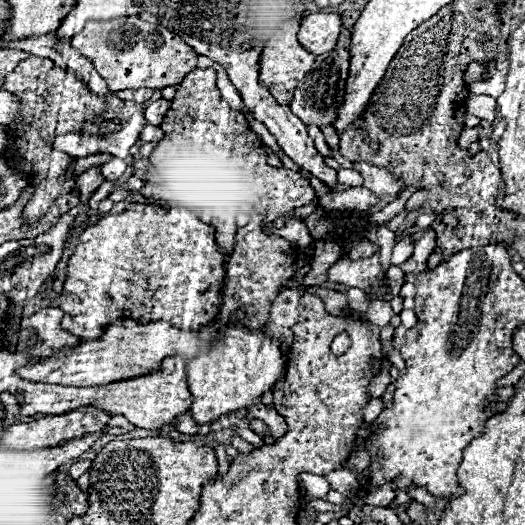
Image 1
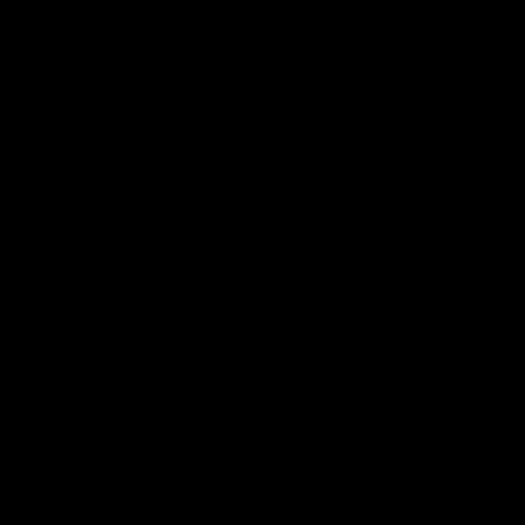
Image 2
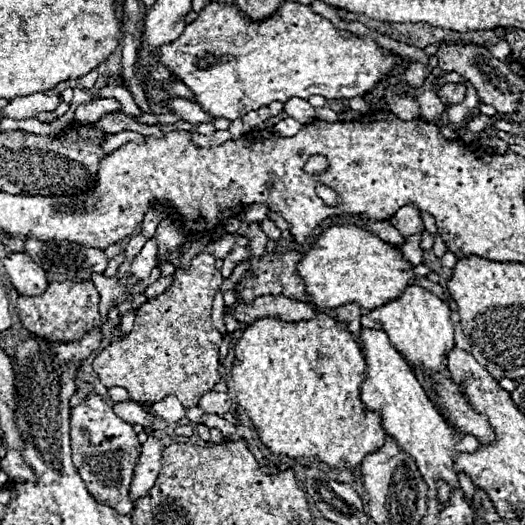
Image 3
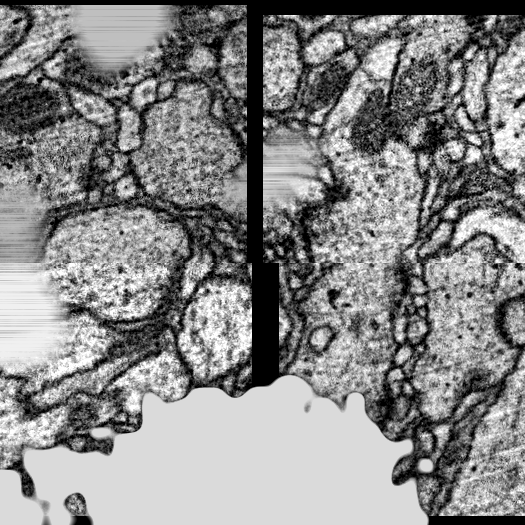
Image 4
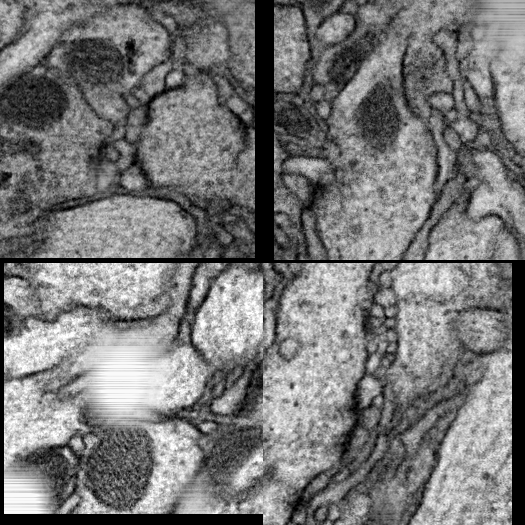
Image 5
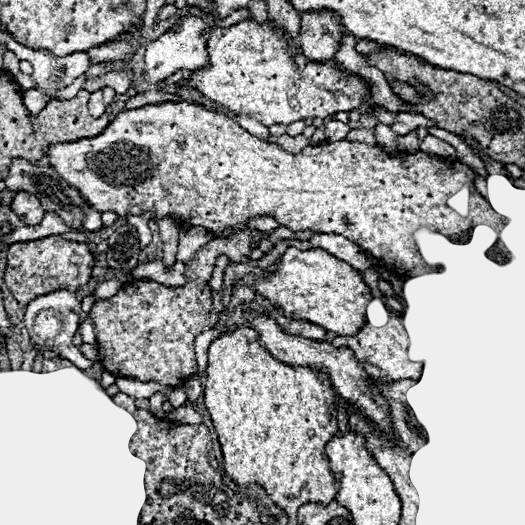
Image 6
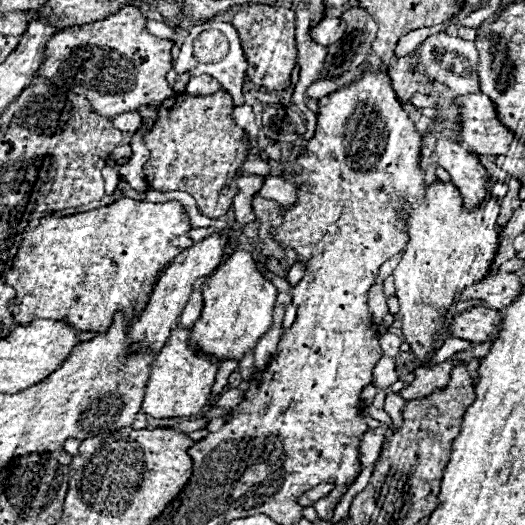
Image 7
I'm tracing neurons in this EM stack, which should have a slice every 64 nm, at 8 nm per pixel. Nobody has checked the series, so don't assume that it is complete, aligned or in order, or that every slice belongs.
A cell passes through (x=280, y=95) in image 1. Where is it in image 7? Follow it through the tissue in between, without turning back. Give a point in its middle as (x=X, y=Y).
(x=268, y=33)

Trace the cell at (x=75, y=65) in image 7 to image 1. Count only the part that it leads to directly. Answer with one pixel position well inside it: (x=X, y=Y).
(x=130, y=53)

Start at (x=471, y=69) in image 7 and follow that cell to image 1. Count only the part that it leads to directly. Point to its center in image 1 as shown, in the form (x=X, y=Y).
(x=485, y=106)

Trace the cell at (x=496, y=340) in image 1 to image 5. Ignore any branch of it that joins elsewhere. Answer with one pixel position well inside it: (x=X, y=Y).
(x=444, y=269)

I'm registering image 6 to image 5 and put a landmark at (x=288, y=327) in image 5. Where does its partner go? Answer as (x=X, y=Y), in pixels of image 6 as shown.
(x=326, y=220)

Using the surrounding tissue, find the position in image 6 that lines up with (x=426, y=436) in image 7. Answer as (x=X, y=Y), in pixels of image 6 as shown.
(x=429, y=92)

